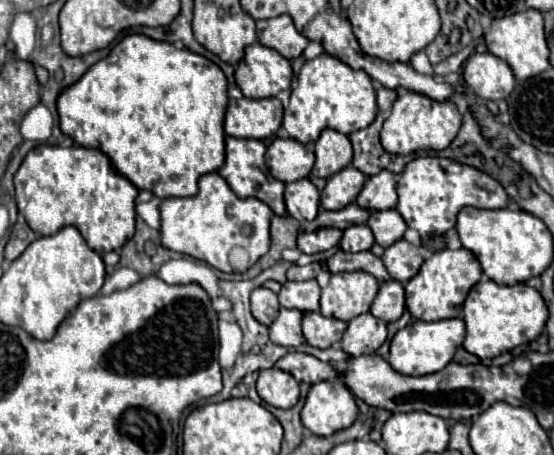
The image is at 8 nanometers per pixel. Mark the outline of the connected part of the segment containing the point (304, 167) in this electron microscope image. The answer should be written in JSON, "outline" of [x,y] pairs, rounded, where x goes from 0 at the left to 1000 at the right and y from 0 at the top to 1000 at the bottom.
{"outline":[[[498,303],[480,334],[480,365],[484,378],[520,404],[545,396],[560,382],[567,360],[567,334],[560,321],[542,316],[527,303]]]}

